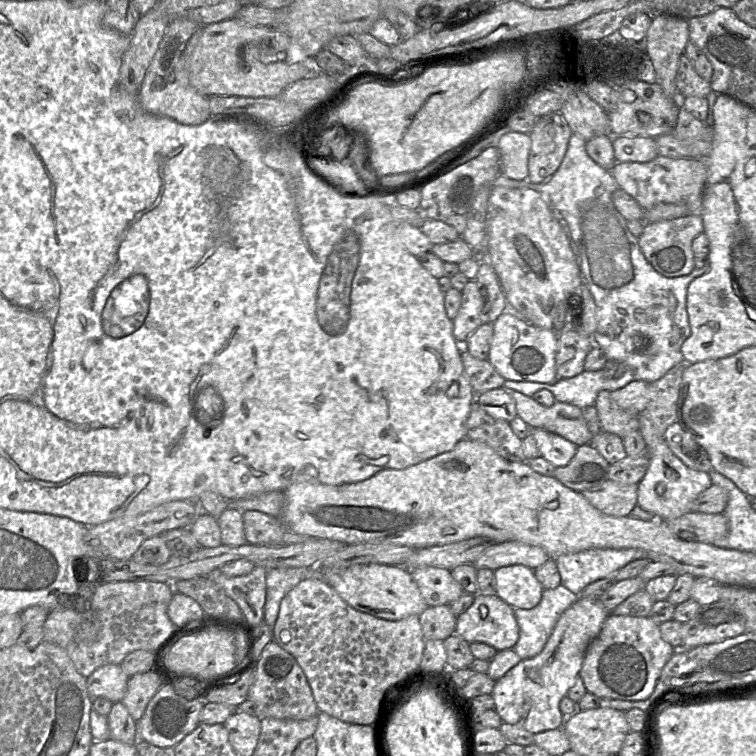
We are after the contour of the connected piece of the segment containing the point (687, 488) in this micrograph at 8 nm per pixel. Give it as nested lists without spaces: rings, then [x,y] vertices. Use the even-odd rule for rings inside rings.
[[[639,414],[639,430],[645,440],[650,463],[645,476],[638,483],[637,505],[655,515],[656,520],[671,521],[691,512],[693,502],[711,487],[710,474],[687,467],[675,456],[645,414]]]

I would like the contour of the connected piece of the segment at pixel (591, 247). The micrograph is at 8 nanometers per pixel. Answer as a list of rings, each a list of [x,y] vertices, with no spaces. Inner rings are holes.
[[[572,133],[561,165],[548,181],[540,184],[531,183],[528,177],[517,181],[500,173],[492,182],[492,185],[483,186],[475,195],[466,229],[461,235],[461,238],[470,247],[486,244],[487,205],[491,191],[495,186],[535,190],[542,195],[549,209],[552,204],[558,210],[566,227],[566,232],[569,232],[572,241],[575,243],[579,268],[596,305],[597,328],[592,335],[593,346],[603,350],[608,360],[623,363],[626,366],[626,372],[618,379],[605,378],[601,369],[597,371],[584,370],[574,377],[555,379],[552,383],[505,380],[502,388],[512,389],[529,397],[532,397],[539,390],[546,389],[553,394],[557,402],[568,403],[581,409],[595,405],[599,392],[603,390],[613,392],[632,381],[655,382],[662,378],[671,368],[684,361],[681,346],[691,335],[686,308],[688,287],[694,279],[708,273],[710,270],[708,263],[708,265],[700,269],[694,268],[686,276],[667,278],[659,274],[644,257],[638,239],[628,229],[627,220],[613,204],[612,194],[618,188],[618,184],[612,173],[595,163],[587,154],[585,147],[586,141],[578,134]]]

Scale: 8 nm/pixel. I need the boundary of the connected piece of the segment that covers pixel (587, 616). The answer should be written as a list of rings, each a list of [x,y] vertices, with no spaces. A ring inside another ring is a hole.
[[[580,596],[559,617],[543,650],[533,658],[522,659],[495,682],[492,697],[502,722],[521,727],[532,734],[563,727],[566,716],[559,709],[561,699],[580,673],[585,652],[600,633],[609,613],[598,598]]]

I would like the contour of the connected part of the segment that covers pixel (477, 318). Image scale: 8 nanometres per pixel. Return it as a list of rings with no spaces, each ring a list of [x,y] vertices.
[[[469,280],[461,293],[461,306],[453,320],[453,336],[462,345],[479,326],[486,323],[490,303],[486,288],[478,287],[475,280]]]

